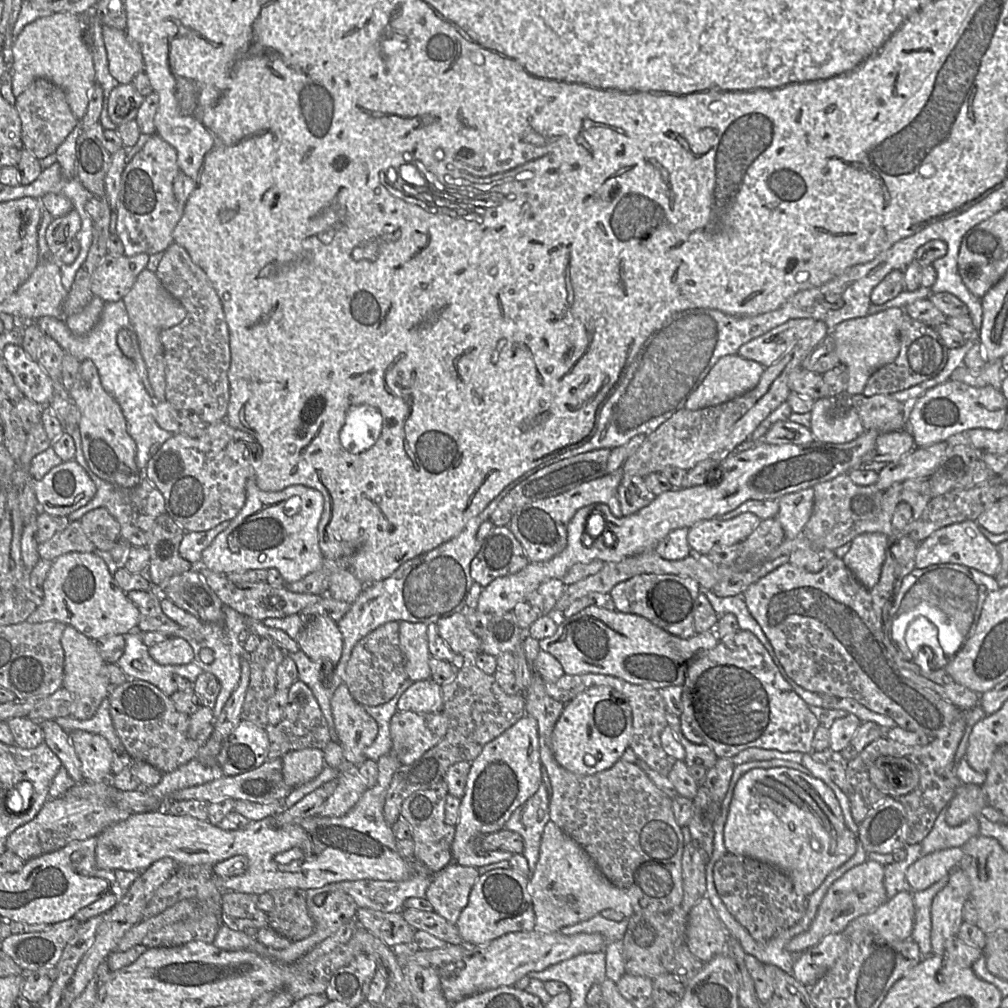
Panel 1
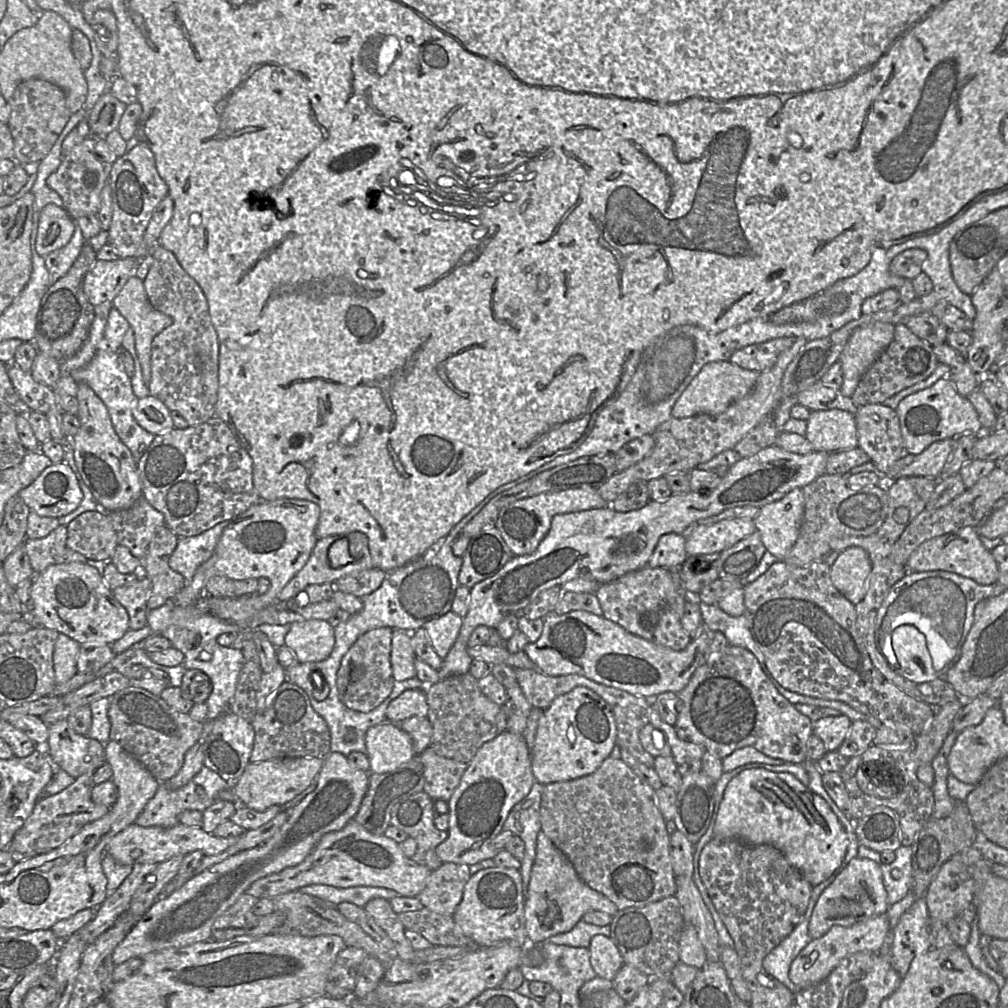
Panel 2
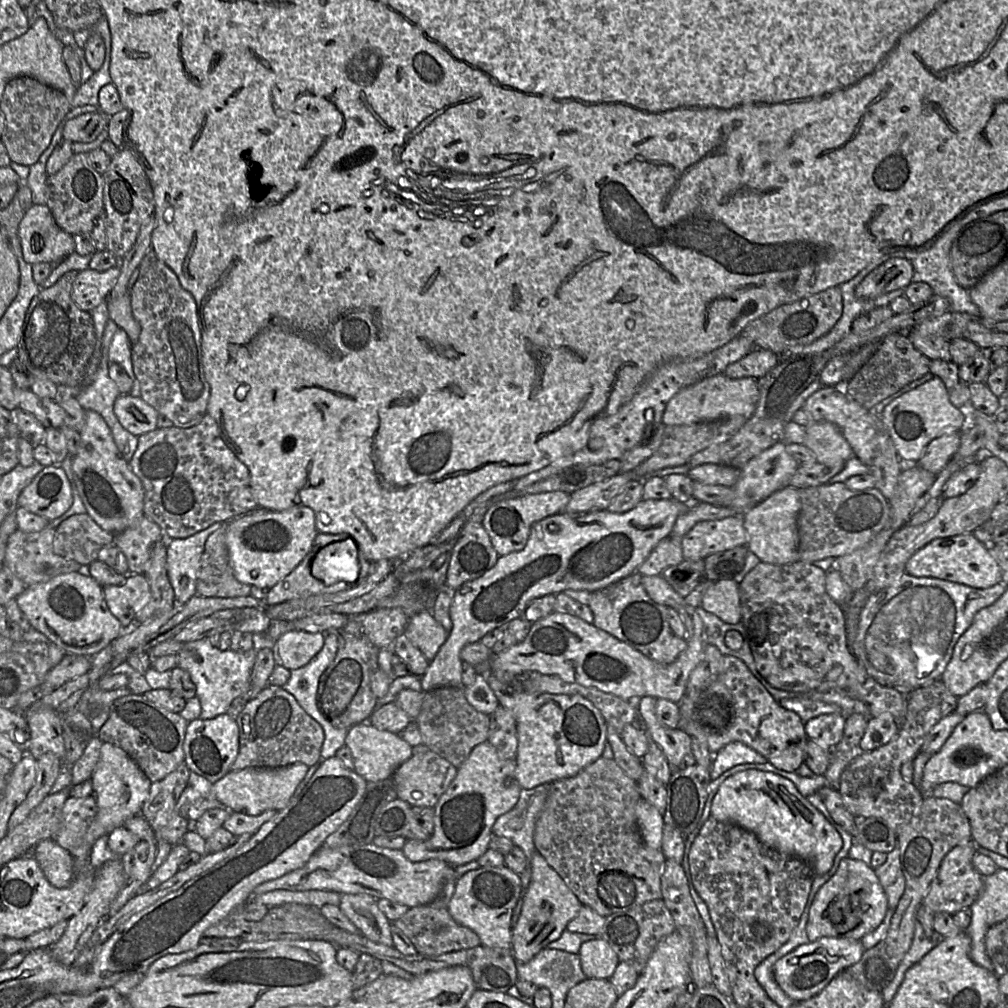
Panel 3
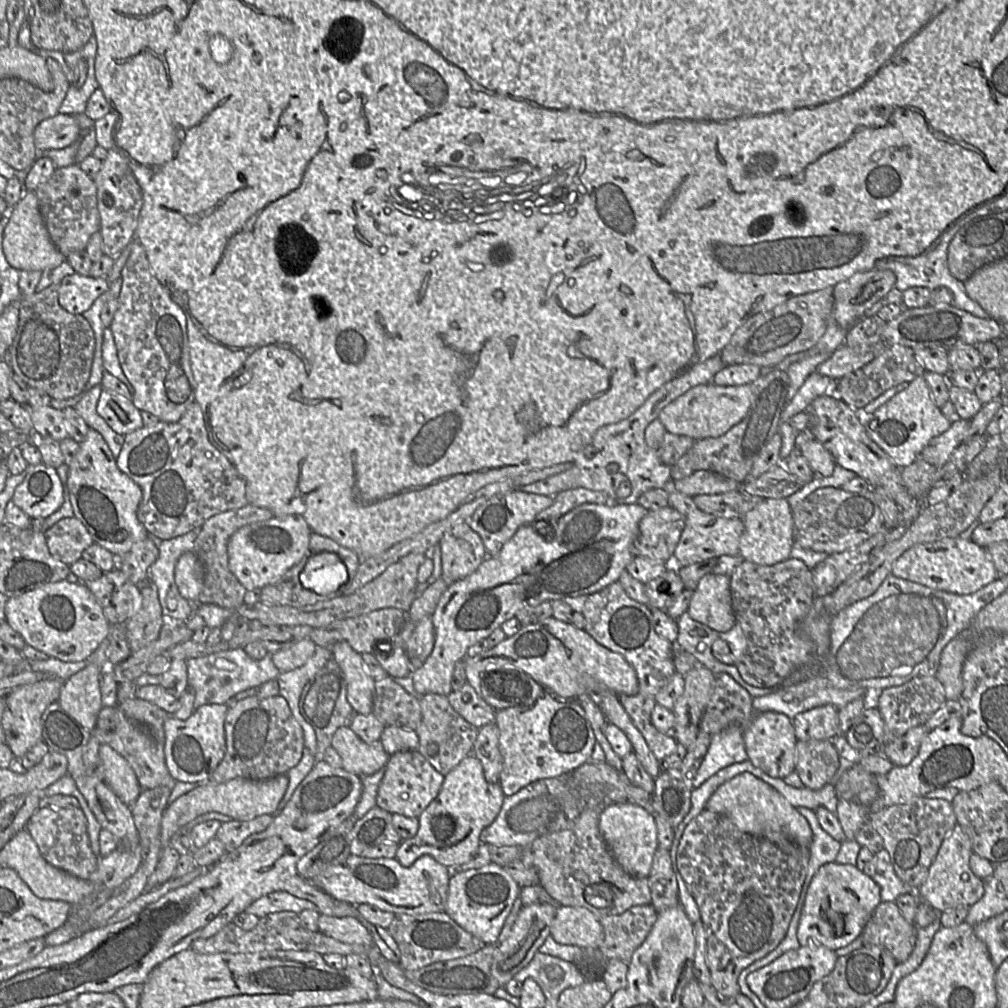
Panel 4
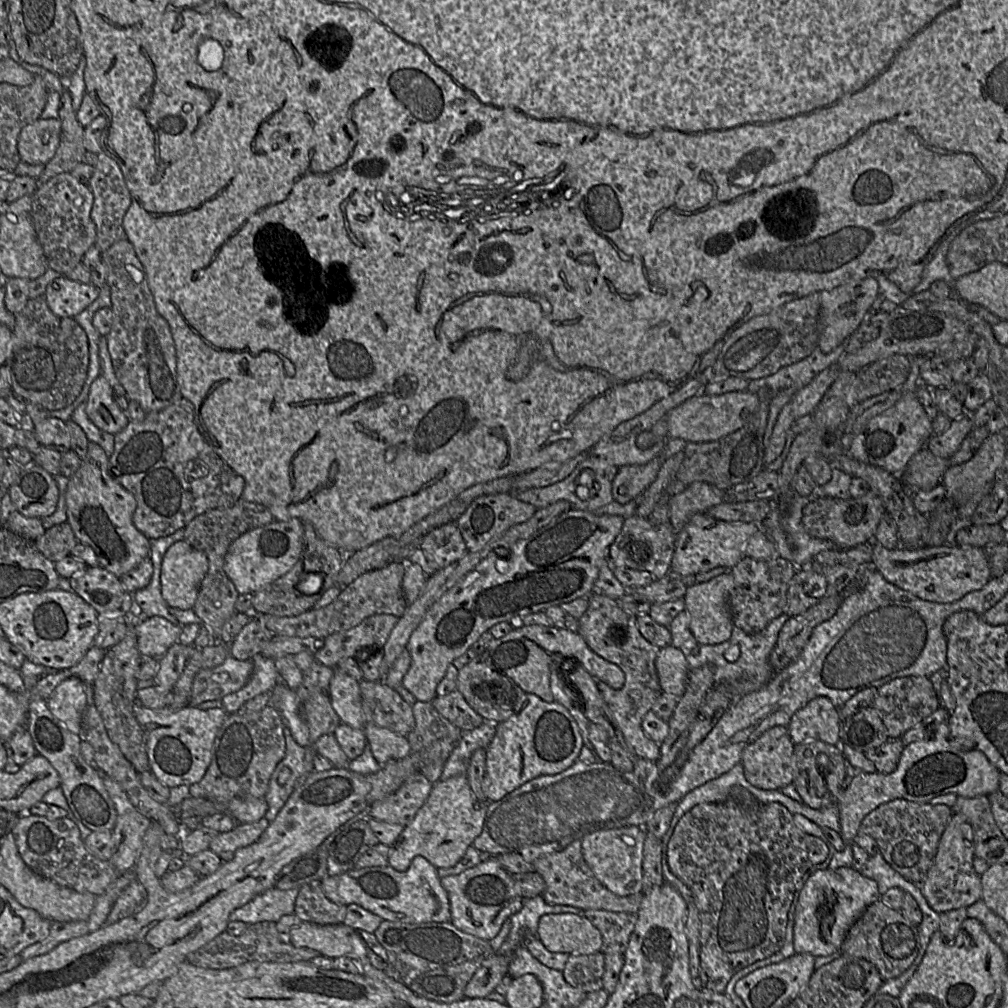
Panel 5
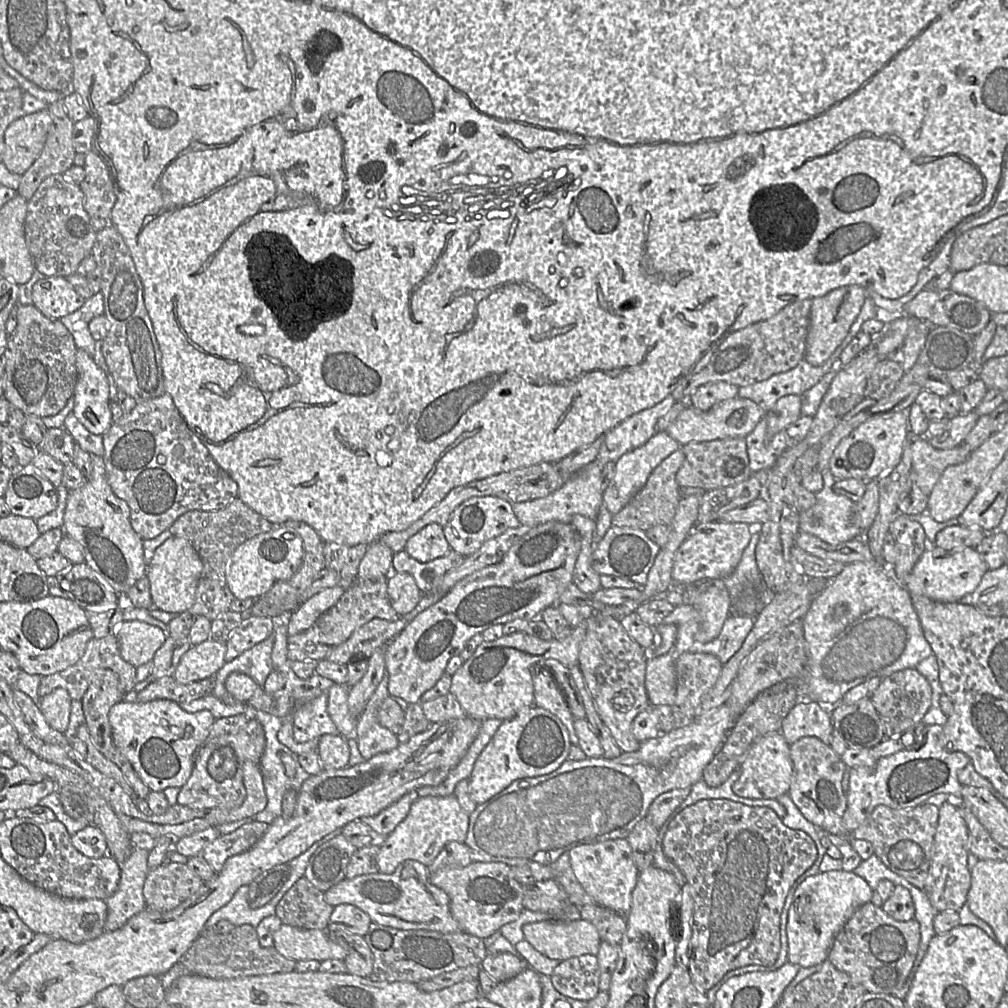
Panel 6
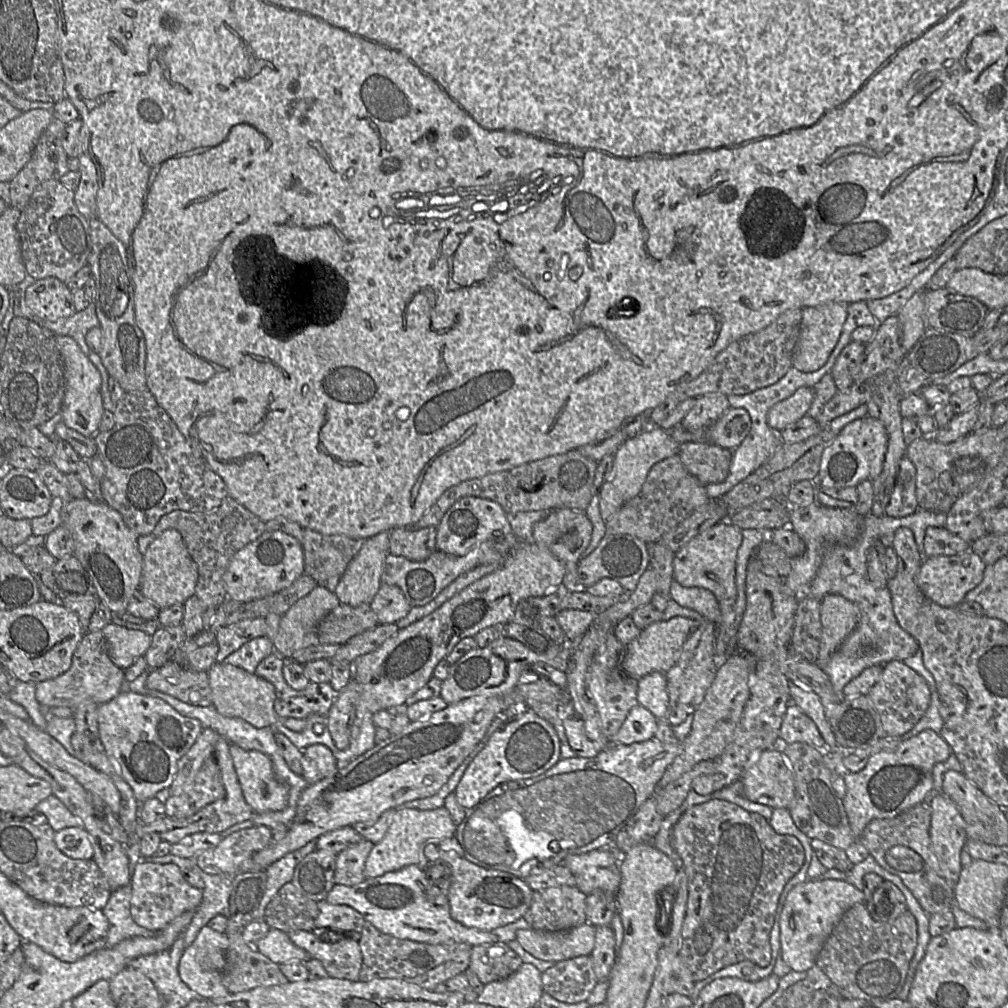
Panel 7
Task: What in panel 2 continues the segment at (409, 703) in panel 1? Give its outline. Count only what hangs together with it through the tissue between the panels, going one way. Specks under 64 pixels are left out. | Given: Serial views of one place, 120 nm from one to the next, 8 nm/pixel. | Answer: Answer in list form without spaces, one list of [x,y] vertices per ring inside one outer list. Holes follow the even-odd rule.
[[[409,689],[389,704],[386,710],[386,721],[398,722],[410,717],[426,717],[427,713],[425,689]]]

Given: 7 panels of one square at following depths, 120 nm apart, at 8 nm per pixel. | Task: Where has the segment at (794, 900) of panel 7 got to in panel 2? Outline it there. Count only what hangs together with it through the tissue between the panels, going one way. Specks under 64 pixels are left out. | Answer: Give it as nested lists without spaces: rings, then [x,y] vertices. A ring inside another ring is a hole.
[[[853,858],[820,895],[810,918],[808,932],[812,939],[821,938],[833,926],[850,927],[866,919],[886,914],[889,909],[883,883],[881,863],[867,858]]]

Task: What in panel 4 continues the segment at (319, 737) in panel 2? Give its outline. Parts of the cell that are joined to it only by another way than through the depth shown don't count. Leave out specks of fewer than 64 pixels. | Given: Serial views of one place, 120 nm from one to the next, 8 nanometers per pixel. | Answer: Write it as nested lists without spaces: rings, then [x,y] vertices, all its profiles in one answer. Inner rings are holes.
[[[281,695],[247,697],[229,705],[224,722],[226,751],[209,781],[225,783],[235,778],[265,781],[295,767],[305,749],[303,730]]]

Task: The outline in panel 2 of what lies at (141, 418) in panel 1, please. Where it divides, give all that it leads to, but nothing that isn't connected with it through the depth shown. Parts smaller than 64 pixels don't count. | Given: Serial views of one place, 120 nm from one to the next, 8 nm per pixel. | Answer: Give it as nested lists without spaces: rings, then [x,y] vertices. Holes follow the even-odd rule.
[[[112,306],[103,337],[94,357],[86,366],[74,370],[71,373],[71,376],[77,383],[83,382],[88,384],[104,402],[108,409],[115,432],[121,441],[131,450],[135,461],[138,462],[151,445],[155,438],[155,434],[148,432],[141,427],[133,416],[139,398],[133,392],[131,385],[132,377],[126,373],[119,355],[119,347],[121,346],[124,334],[129,327],[130,324],[126,318]]]

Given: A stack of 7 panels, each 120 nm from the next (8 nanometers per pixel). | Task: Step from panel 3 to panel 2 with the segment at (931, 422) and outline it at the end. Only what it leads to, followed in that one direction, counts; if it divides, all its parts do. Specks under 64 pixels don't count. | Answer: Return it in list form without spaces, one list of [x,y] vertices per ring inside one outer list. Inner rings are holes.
[[[943,377],[932,386],[902,399],[896,412],[900,421],[905,452],[912,455],[920,454],[936,441],[954,439],[963,434],[985,433],[973,404],[968,397],[963,397],[957,392],[948,377]]]

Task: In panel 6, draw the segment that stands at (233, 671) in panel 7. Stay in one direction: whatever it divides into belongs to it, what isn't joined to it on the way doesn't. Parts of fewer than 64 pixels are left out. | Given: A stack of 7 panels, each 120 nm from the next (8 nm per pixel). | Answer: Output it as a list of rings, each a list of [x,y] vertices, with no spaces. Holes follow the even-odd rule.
[[[232,672],[225,680],[225,688],[237,701],[270,713],[272,698],[250,676],[241,672]]]

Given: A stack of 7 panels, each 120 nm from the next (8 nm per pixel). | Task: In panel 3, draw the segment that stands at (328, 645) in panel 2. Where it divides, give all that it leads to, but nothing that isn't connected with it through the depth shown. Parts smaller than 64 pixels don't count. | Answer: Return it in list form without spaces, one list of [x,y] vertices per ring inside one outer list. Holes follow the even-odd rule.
[[[291,630],[281,635],[273,649],[276,663],[289,670],[305,666],[322,649],[325,633]]]

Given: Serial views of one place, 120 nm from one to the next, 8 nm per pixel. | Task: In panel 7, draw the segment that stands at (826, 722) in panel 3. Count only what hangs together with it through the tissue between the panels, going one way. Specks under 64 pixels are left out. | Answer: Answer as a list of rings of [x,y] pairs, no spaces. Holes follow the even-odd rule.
[[[790,704],[782,721],[777,745],[806,743],[824,753],[830,752],[814,721],[799,707]]]

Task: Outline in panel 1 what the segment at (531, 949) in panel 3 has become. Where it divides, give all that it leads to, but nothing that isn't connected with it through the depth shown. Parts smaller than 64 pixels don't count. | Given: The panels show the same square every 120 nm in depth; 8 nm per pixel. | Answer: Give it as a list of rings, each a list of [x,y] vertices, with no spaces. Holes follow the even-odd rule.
[[[552,821],[544,827],[539,858],[529,877],[528,890],[535,913],[535,929],[539,931],[558,932],[605,909],[620,912],[625,918],[634,914],[629,897],[610,883],[586,851]]]

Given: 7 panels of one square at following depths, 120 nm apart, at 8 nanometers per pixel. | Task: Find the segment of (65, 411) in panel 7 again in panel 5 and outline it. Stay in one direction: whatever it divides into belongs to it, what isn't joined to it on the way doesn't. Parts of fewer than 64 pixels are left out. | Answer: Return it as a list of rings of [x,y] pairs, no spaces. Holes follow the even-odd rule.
[[[101,374],[90,386],[86,398],[86,413],[98,428],[113,435],[131,421],[127,413],[117,405],[113,389]]]

